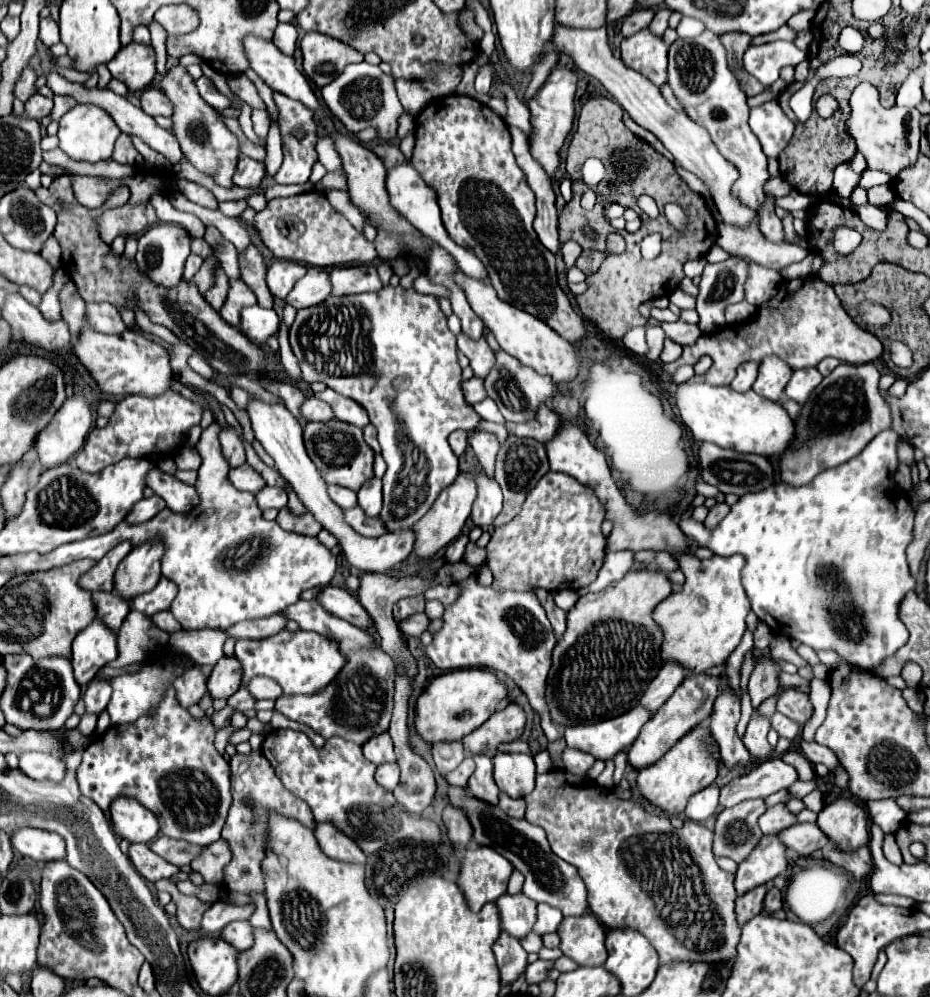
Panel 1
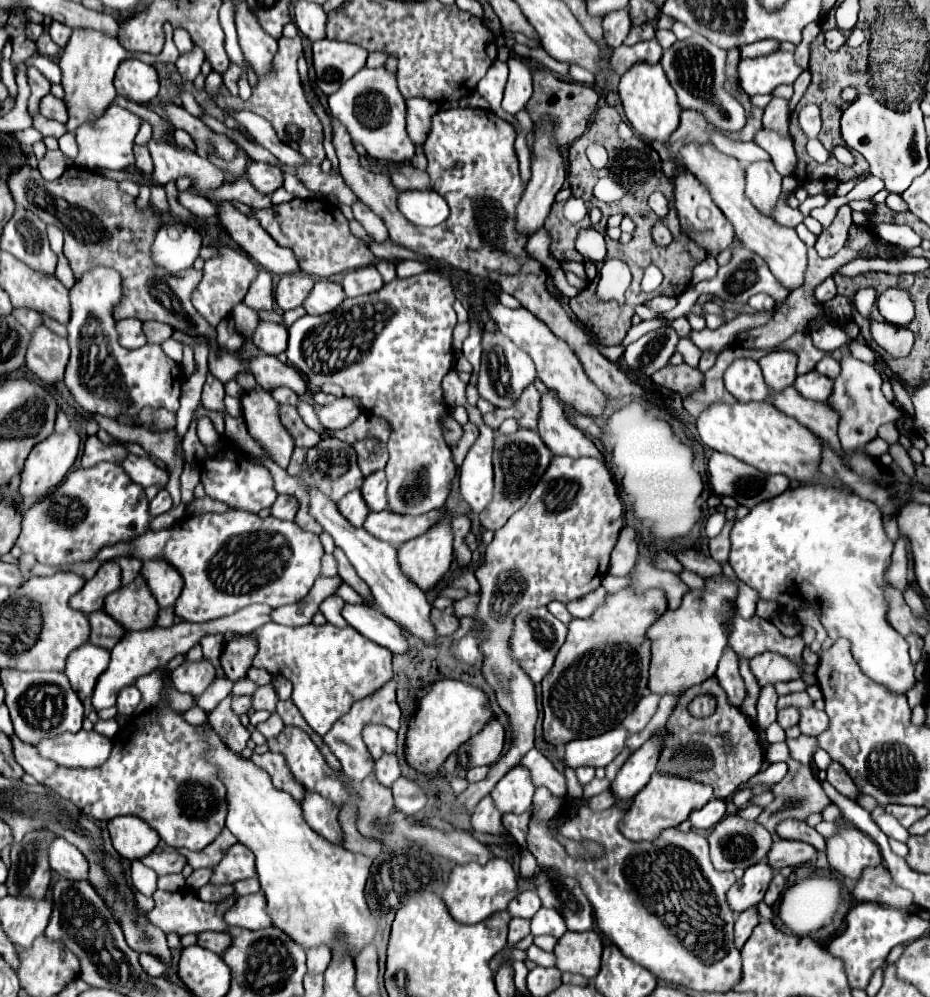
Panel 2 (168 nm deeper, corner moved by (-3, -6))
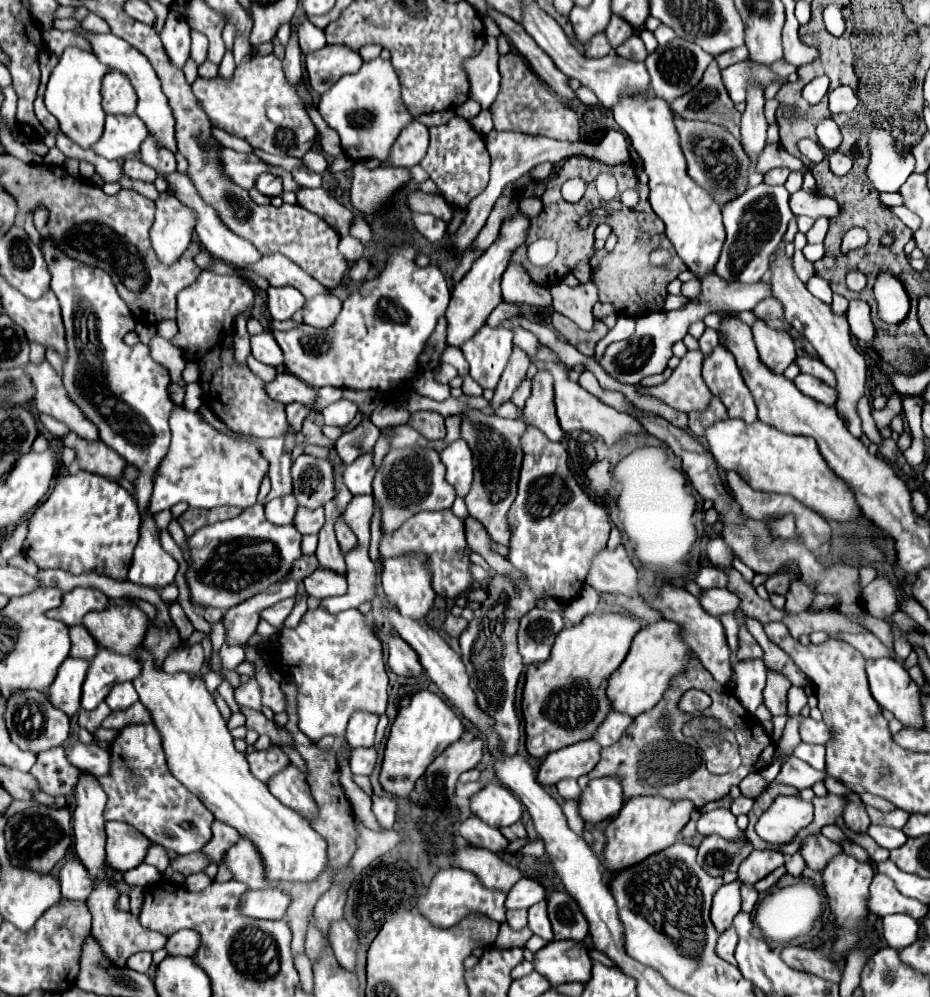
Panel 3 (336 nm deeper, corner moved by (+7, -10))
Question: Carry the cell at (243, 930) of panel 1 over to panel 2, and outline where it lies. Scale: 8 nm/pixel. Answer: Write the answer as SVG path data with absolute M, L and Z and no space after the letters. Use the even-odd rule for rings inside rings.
M200 932L196 944L216 954L222 954L232 944L232 938L226 932Z

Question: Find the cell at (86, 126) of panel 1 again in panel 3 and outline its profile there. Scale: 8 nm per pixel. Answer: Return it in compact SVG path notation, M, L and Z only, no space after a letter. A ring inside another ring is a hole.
M108 114L102 138L92 144L92 150L106 160L120 160L138 152L148 128L136 114Z

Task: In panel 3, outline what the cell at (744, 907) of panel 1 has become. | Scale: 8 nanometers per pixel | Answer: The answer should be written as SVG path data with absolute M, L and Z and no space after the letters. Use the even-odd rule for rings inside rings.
M730 926L730 928L728 928L726 932L722 932L720 938L718 938L718 946L716 946L718 956L724 958L724 960L730 962L730 964L736 964L736 960L734 960L734 948L736 948L736 944L738 944L738 934L736 934L734 926Z

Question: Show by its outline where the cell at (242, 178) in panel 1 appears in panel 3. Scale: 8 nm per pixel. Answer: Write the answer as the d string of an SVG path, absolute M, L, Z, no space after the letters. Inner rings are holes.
M260 174L256 180L256 190L264 196L278 196L282 192L282 180L272 174Z

